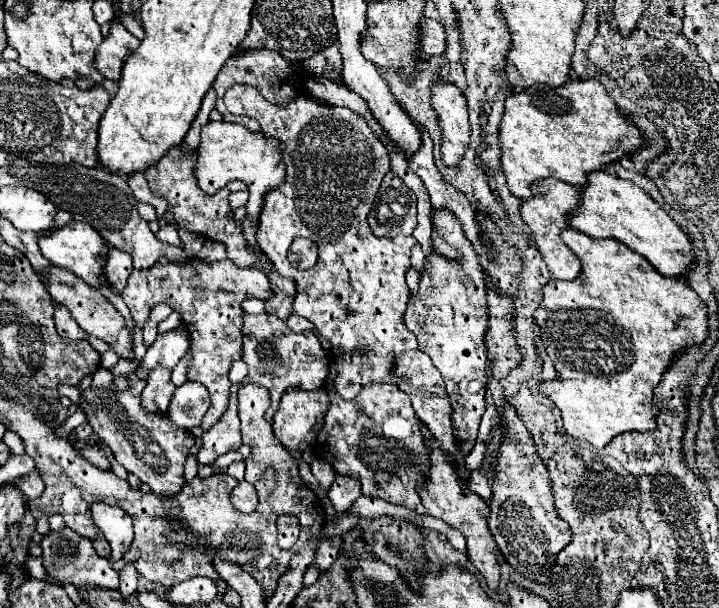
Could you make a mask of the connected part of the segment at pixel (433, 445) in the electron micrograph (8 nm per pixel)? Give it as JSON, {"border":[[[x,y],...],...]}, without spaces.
{"border":[[[420,423],[420,427],[422,427],[422,435],[424,435],[426,447],[430,451],[430,459],[428,459],[430,461],[430,471],[424,475],[424,479],[416,487],[416,491],[422,497],[422,505],[426,507],[426,513],[444,519],[446,523],[450,523],[452,527],[456,527],[466,537],[468,557],[470,557],[472,565],[484,575],[484,579],[488,583],[488,589],[490,591],[498,591],[500,563],[502,563],[502,559],[498,559],[498,547],[496,547],[494,537],[492,537],[490,527],[488,527],[488,513],[490,513],[490,509],[488,509],[486,501],[480,499],[476,493],[472,493],[460,481],[460,477],[454,473],[454,467],[444,457],[444,451],[442,451],[440,443],[434,439],[434,435],[426,427],[426,423]]]}

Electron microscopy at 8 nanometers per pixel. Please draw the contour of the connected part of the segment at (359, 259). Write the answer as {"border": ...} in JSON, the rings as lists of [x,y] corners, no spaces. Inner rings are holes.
{"border":[[[234,85],[232,89],[228,89],[228,93],[224,95],[224,103],[230,113],[234,115],[246,115],[246,117],[252,117],[260,123],[262,127],[262,135],[268,137],[268,139],[278,139],[282,145],[282,161],[286,165],[286,179],[284,183],[280,183],[276,189],[268,191],[264,195],[264,205],[262,205],[262,213],[258,217],[258,233],[256,233],[256,241],[258,241],[258,247],[272,259],[276,271],[284,277],[290,277],[296,281],[296,287],[298,287],[298,295],[296,295],[296,301],[294,301],[294,313],[296,315],[302,315],[306,317],[308,321],[312,321],[316,325],[316,329],[340,351],[344,351],[346,355],[336,355],[330,359],[330,373],[328,373],[328,381],[326,381],[326,389],[336,389],[340,393],[340,397],[356,397],[360,393],[362,387],[370,385],[370,383],[394,383],[394,377],[390,373],[392,369],[392,361],[394,361],[394,355],[396,353],[402,353],[402,351],[408,351],[408,349],[416,349],[418,343],[416,343],[416,337],[406,329],[404,325],[404,311],[406,311],[406,303],[410,299],[410,291],[408,291],[408,285],[406,285],[406,273],[408,269],[412,267],[410,263],[410,255],[412,255],[412,247],[416,245],[414,237],[408,237],[408,235],[396,235],[396,237],[374,237],[370,225],[368,225],[368,213],[372,209],[372,203],[374,203],[374,197],[380,189],[380,183],[382,183],[382,177],[390,171],[390,155],[386,151],[386,147],[380,143],[380,139],[372,133],[372,129],[368,127],[368,123],[364,121],[362,115],[346,109],[346,107],[328,107],[328,105],[316,105],[310,97],[298,97],[296,101],[290,103],[290,107],[276,107],[276,105],[270,105],[268,101],[264,101],[264,97],[260,97],[260,93],[256,93],[256,89],[248,89],[248,85]],[[294,237],[306,237],[310,241],[314,241],[318,245],[318,263],[308,269],[308,271],[300,271],[296,267],[292,267],[288,261],[286,261],[286,253],[294,241]],[[358,351],[368,351],[364,355],[360,355]]]}

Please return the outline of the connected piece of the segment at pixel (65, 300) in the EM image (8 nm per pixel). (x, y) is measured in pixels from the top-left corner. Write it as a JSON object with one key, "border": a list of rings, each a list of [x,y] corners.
{"border":[[[58,267],[48,269],[46,277],[42,277],[42,283],[46,285],[46,289],[54,301],[58,301],[60,305],[66,305],[70,309],[72,317],[86,333],[106,341],[120,359],[134,359],[134,351],[132,351],[134,343],[132,343],[132,335],[126,327],[126,321],[102,293],[96,293],[96,289],[88,289],[88,285],[84,285],[84,281],[80,281],[78,277],[72,277],[72,273],[68,273],[66,269],[58,269]]]}

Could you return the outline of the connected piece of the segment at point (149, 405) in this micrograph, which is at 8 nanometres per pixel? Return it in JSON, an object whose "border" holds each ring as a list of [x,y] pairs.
{"border":[[[156,365],[146,379],[146,389],[142,391],[144,397],[144,409],[148,409],[150,413],[166,413],[170,399],[174,395],[176,385],[172,385],[170,381],[170,369]]]}

